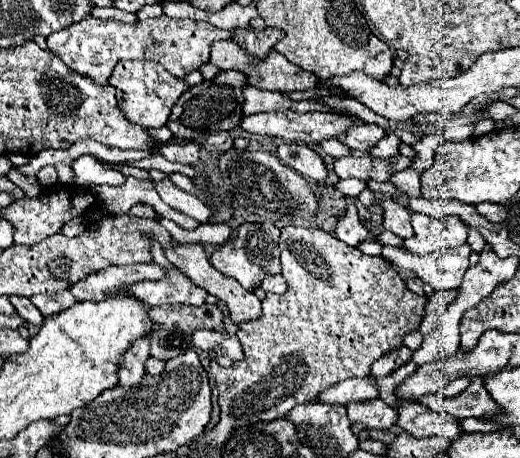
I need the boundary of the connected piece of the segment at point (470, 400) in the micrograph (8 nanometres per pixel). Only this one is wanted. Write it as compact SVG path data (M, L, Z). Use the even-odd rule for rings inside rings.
M467 375L471 379L469 389L463 391L457 397L445 397L443 393L433 393L433 395L423 395L421 399L413 399L433 411L453 415L455 419L465 419L465 417L481 417L483 413L491 413L497 405L491 399L491 395L485 391L483 378L479 376Z

